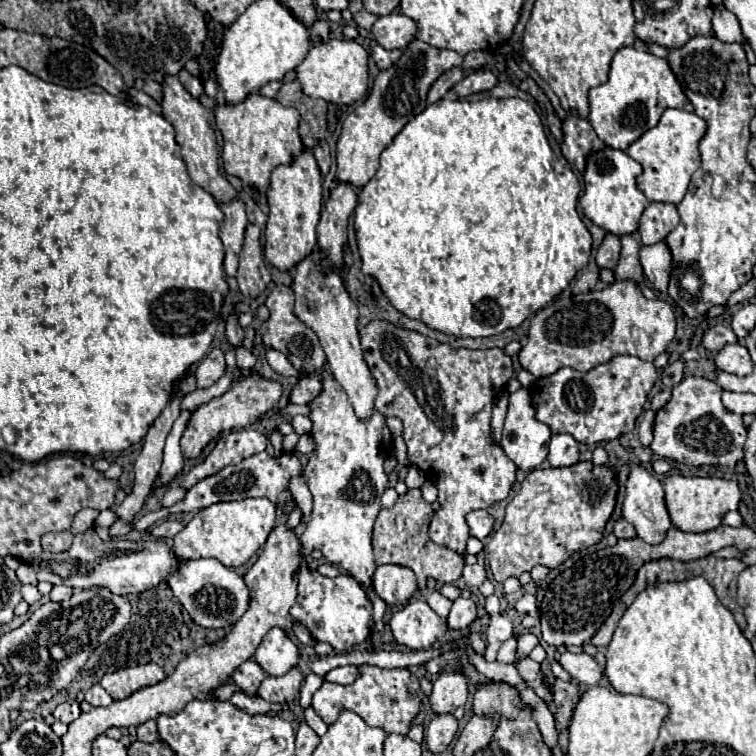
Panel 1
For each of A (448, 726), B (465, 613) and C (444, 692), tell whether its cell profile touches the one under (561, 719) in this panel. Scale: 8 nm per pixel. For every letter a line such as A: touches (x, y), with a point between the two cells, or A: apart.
A: apart
B: apart
C: apart

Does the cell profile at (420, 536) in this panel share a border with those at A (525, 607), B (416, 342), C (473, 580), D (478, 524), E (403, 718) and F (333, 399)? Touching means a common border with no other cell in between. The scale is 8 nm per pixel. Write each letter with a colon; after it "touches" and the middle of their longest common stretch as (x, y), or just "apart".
A: apart
B: touches (437, 543)
C: touches (462, 572)
D: apart
E: apart
F: touches (371, 538)

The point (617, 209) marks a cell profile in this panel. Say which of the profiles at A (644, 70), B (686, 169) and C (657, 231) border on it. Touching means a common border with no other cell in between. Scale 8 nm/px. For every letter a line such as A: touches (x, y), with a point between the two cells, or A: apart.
A: touches (615, 148)
B: touches (638, 176)
C: touches (640, 217)

